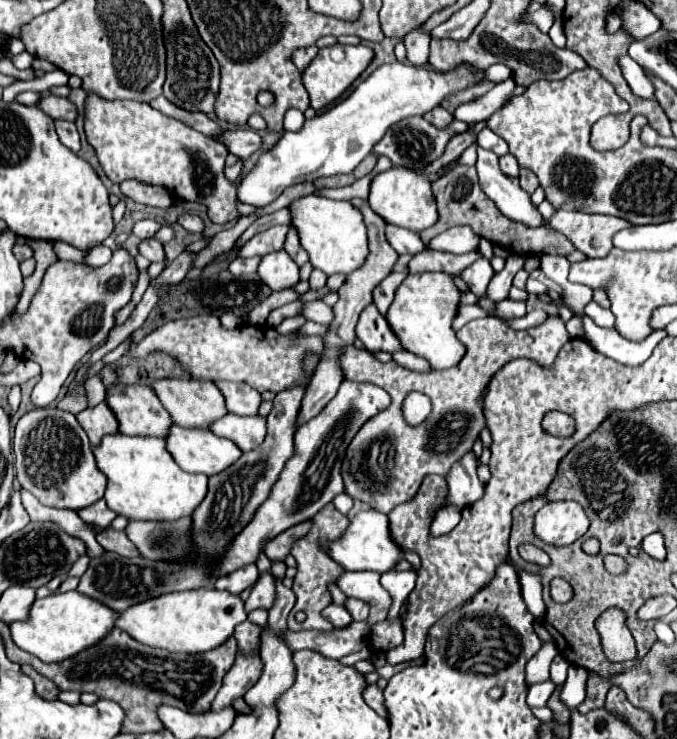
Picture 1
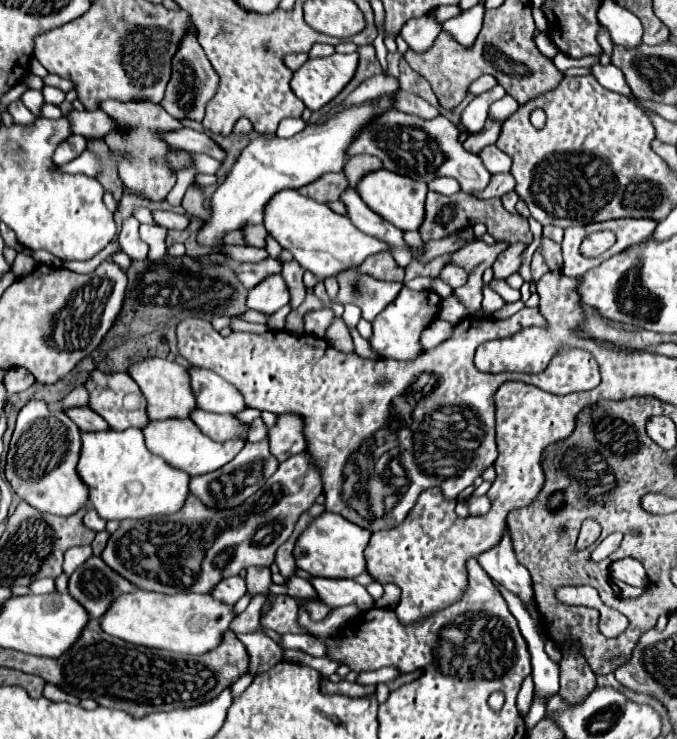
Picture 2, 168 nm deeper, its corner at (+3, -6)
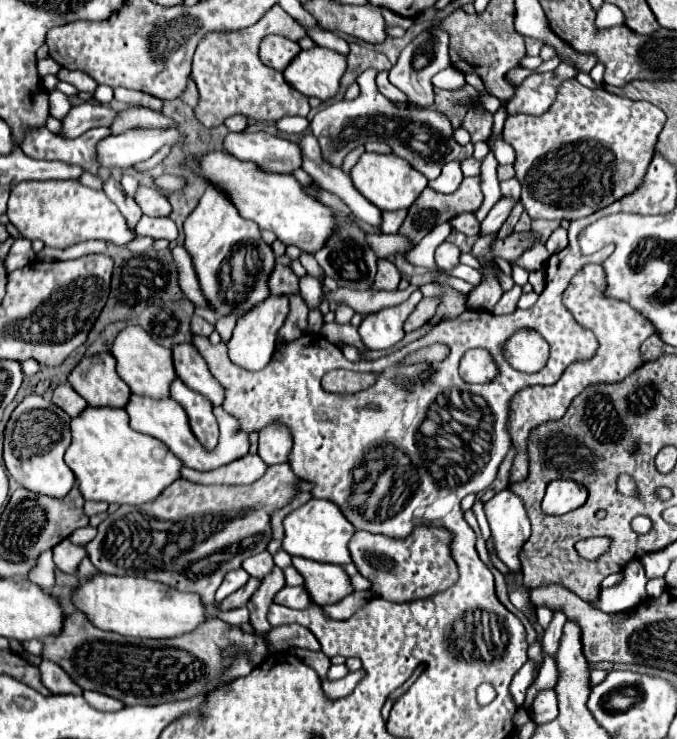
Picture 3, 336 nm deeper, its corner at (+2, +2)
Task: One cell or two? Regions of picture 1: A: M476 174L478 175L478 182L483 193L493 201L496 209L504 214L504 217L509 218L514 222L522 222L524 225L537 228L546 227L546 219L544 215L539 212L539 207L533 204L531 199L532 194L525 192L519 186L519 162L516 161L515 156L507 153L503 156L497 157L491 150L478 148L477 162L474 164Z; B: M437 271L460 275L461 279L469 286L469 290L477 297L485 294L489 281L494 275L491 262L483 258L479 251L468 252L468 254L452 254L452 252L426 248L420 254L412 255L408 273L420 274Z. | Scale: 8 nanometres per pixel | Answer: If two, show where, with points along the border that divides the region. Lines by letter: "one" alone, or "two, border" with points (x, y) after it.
A: two, border (498, 157), (497, 161), (500, 169), (507, 176), (518, 177)
B: two, border (482, 257), (479, 257), (459, 274)

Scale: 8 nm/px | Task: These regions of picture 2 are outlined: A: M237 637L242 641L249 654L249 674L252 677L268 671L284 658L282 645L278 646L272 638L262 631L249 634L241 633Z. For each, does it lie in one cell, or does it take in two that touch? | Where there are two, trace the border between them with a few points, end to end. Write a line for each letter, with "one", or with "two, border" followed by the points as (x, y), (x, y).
A: one

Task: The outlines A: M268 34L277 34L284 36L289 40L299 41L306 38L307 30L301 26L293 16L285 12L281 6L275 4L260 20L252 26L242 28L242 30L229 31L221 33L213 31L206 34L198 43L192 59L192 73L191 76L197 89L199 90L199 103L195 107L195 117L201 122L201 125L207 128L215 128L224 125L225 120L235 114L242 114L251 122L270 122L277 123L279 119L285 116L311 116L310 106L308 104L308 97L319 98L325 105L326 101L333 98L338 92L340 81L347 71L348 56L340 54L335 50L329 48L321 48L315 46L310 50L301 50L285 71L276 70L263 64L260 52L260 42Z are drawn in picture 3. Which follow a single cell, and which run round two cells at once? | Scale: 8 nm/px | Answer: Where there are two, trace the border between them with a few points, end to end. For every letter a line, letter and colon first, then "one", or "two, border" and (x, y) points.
A: two, border (283, 71), (282, 76), (284, 79), (307, 97)

